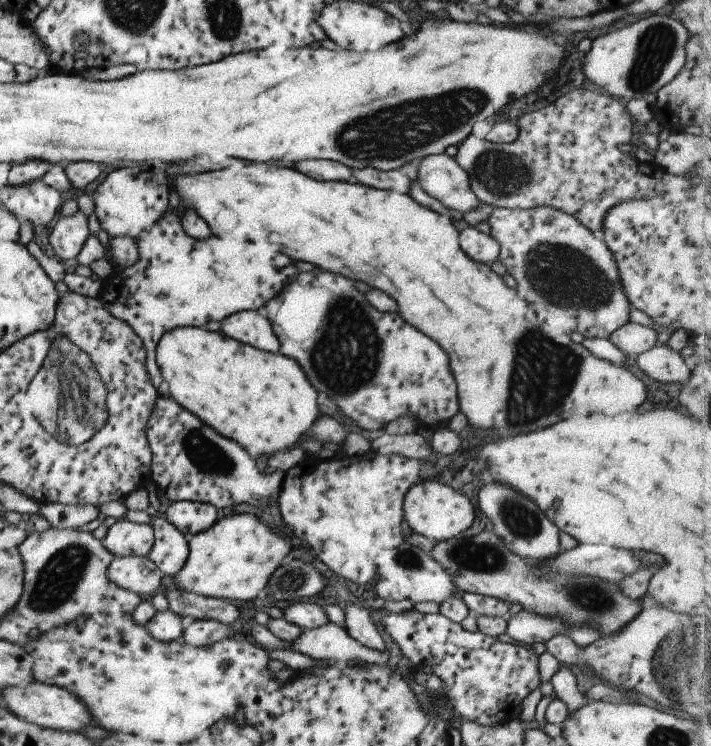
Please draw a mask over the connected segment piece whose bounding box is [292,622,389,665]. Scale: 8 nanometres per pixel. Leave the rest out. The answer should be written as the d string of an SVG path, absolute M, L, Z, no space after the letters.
M328 622L318 628L304 630L304 636L300 634L298 640L292 644L296 652L306 654L314 659L322 661L336 660L349 662L350 660L368 662L369 664L384 664L388 662L389 652L378 652L372 648L366 648L356 642L342 626Z

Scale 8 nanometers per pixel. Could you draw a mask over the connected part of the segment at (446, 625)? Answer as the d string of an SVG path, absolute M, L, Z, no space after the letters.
M413 606L409 611L392 613L382 616L382 624L398 644L401 654L408 658L412 666L430 665L434 676L444 682L444 699L456 714L463 720L476 722L483 726L505 724L521 716L521 709L525 706L525 699L533 690L540 687L540 672L538 672L539 656L532 649L524 645L502 643L497 638L488 636L480 631L470 632L464 630L460 623L452 622L442 613L422 614Z

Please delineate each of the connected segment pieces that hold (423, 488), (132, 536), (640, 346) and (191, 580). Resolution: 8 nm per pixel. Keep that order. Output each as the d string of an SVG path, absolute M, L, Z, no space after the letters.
M422 480L408 489L403 500L403 517L414 532L433 541L454 538L474 524L476 512L468 497L456 485L447 486L436 480Z
M117 521L101 541L115 558L118 556L147 557L154 546L154 528L148 523Z
M629 321L608 338L624 354L635 357L659 343L658 334L649 326Z
M236 516L236 520L220 520L208 530L199 532L188 543L188 560L184 568L175 574L173 586L200 596L224 600L237 600L239 605L258 601L258 594L265 592L270 576L284 556L284 534L276 534L276 524L262 524L256 516Z

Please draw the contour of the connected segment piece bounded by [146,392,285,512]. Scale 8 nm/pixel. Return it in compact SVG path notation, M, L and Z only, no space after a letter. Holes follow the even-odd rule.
M159 392L156 396L154 410L150 414L150 420L146 424L146 438L151 443L152 464L151 480L158 488L159 494L164 494L172 502L190 501L212 504L216 508L224 508L234 503L248 502L252 508L266 512L268 504L277 506L280 492L282 491L282 476L285 472L276 469L268 474L260 473L256 462L232 440L220 438L213 428L204 424L197 416L189 410L182 408L172 397L165 392ZM276 498L276 503L270 502Z

